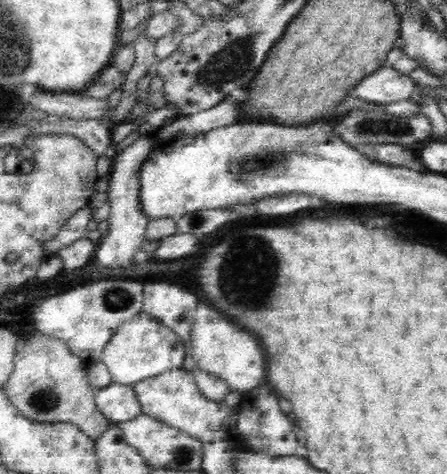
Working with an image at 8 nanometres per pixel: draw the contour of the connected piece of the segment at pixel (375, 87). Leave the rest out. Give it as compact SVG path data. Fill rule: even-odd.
M380 67L362 81L356 88L360 99L383 105L410 101L416 85L410 75L400 74L392 67Z

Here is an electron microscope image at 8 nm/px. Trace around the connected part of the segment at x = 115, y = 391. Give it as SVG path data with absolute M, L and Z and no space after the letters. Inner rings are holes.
M112 381L95 391L96 405L108 420L123 421L142 413L142 401L132 385Z

